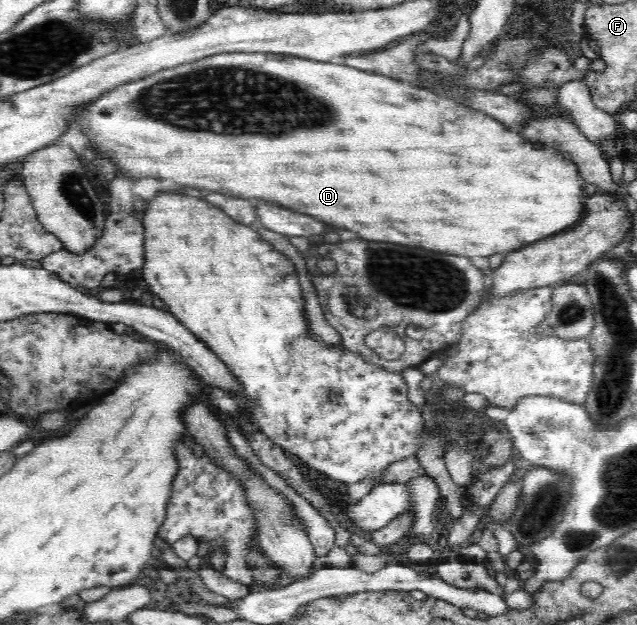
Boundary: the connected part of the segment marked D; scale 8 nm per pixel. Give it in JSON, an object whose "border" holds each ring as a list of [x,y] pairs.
{"border":[[[235,52],[230,53],[230,56],[212,55],[191,63],[180,64],[179,67],[158,71],[155,75],[144,76],[136,82],[116,87],[90,103],[86,110],[74,116],[72,122],[76,122],[80,134],[86,140],[92,140],[92,144],[100,144],[100,148],[104,148],[104,158],[112,154],[110,160],[116,162],[116,168],[126,178],[174,180],[184,186],[206,188],[234,198],[242,196],[242,198],[272,200],[272,204],[292,208],[294,212],[316,216],[318,220],[324,220],[328,224],[344,226],[346,230],[356,232],[364,240],[418,244],[424,246],[426,250],[438,250],[456,256],[490,256],[490,254],[508,254],[510,250],[518,250],[520,246],[530,244],[538,238],[546,238],[554,232],[562,232],[574,226],[582,218],[586,198],[584,198],[582,178],[578,176],[579,167],[568,162],[569,158],[562,154],[562,149],[538,148],[534,144],[528,144],[522,138],[523,133],[518,134],[514,130],[508,130],[498,120],[482,112],[474,112],[472,108],[462,106],[462,103],[458,106],[459,101],[453,98],[442,98],[436,94],[428,89],[412,88],[408,82],[398,82],[392,80],[392,77],[372,74],[372,72],[360,72],[360,69],[346,65],[304,60],[294,56],[278,56],[278,54]]]}

